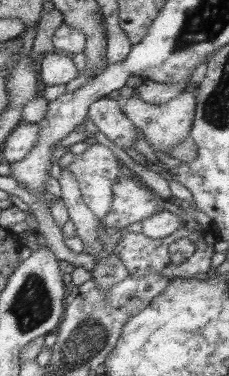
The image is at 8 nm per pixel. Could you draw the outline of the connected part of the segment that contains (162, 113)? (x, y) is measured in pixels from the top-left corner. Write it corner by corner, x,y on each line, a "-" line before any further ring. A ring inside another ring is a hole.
182,91
180,95
176,95
174,99
162,103
162,105
144,103
138,95
132,95
130,99
120,99
118,107
132,121
132,125
138,127
144,133
146,141
150,143
150,147
154,147
156,151
164,153
166,149
170,149
180,139
190,137
190,129
192,129
194,115
196,115
196,95

